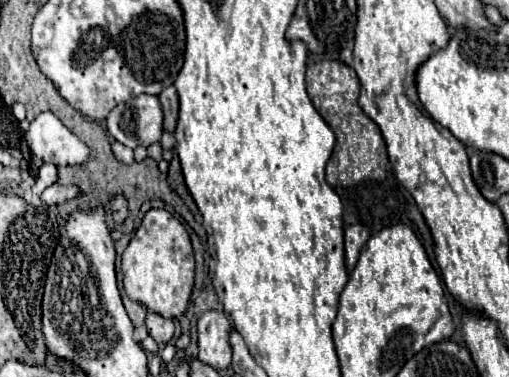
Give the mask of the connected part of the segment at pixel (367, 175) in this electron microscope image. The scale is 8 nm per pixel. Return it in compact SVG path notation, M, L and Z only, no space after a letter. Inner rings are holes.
M323 59L307 67L307 93L313 107L333 129L337 141L333 155L327 163L327 183L331 187L351 187L359 181L383 181L387 175L387 147L383 135L373 119L369 119L359 107L359 79L355 71L343 61Z

